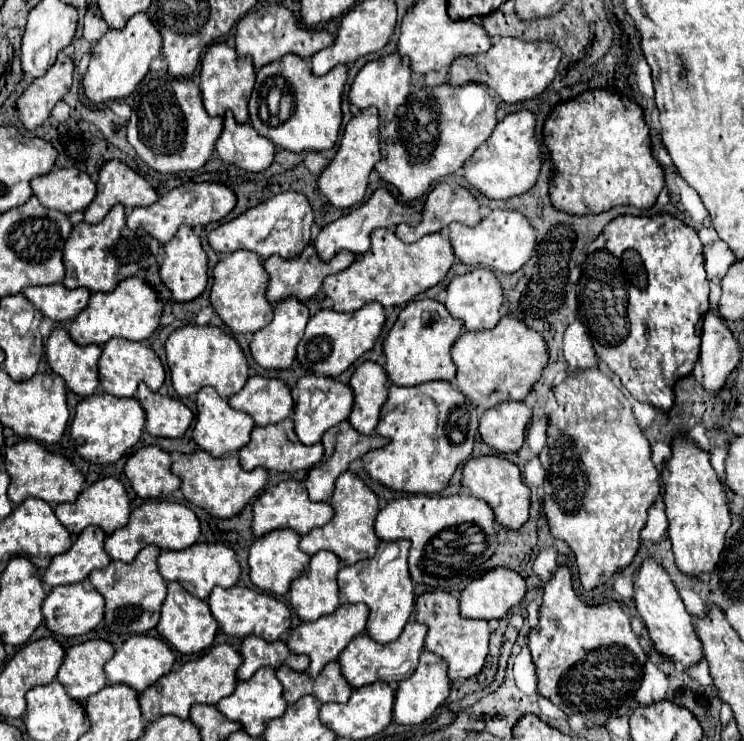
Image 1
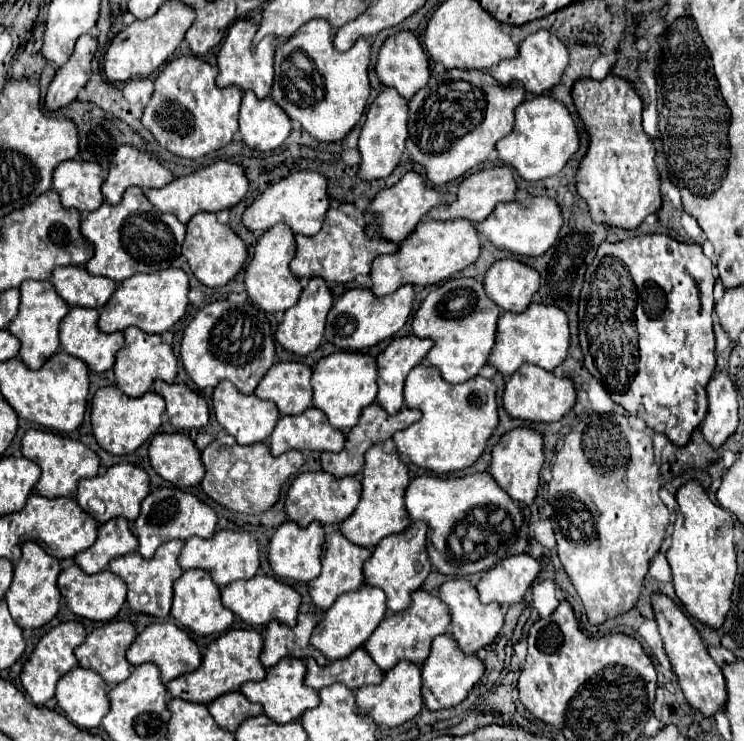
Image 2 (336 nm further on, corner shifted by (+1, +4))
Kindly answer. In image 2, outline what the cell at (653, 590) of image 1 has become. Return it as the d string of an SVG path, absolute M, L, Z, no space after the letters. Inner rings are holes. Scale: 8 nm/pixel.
M655 592L651 596L651 606L655 612L655 620L659 626L659 634L663 638L663 646L667 652L667 658L673 666L673 672L677 674L677 682L689 700L689 704L697 710L701 710L705 716L713 716L719 708L725 706L727 690L725 680L721 674L721 668L715 664L715 660L707 654L707 646L703 644L703 638L687 618L687 614L665 594Z

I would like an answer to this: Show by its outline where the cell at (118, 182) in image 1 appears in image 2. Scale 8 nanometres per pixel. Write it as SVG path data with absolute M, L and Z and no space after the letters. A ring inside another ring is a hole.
M119 146L111 164L109 176L103 182L103 196L107 204L117 204L123 192L131 186L137 188L163 188L173 180L171 172L163 168L155 158L149 154L133 148L133 146Z

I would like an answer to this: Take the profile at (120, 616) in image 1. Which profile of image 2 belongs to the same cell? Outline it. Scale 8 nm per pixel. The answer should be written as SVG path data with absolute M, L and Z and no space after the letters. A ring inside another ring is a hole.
M171 540L171 542L161 544L161 548L157 548L157 552L151 560L145 560L137 552L133 552L133 554L113 558L109 562L107 568L127 584L127 604L131 610L145 612L155 618L165 618L169 614L171 598L173 598L173 582L183 574L183 570L177 564L177 556L179 556L181 548L183 548L183 542ZM143 598L149 598L149 600L143 604Z

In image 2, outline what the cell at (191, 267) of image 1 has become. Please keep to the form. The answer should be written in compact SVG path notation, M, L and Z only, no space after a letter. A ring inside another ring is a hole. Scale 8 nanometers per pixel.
M199 212L186 224L183 256L187 258L189 268L193 270L195 278L201 284L205 284L209 288L217 288L217 286L225 286L243 268L243 264L247 260L247 248L245 248L243 240L227 224L217 222L215 214Z

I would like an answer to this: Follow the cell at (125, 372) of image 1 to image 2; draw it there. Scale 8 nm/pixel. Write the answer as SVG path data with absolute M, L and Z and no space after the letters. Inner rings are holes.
M127 328L125 332L125 344L123 348L117 352L115 356L115 382L117 388L121 392L125 392L127 396L141 396L145 394L151 384L155 380L163 380L163 382L173 382L175 374L177 374L177 358L173 354L173 348L165 342L161 342L159 334L147 334L139 328Z

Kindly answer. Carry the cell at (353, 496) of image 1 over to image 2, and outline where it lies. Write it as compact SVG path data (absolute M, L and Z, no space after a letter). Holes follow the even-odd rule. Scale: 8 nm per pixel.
M375 444L373 448L369 448L369 452L365 454L365 466L361 470L361 486L363 486L361 498L353 514L339 524L341 534L357 546L373 548L383 538L405 530L411 524L403 502L407 484L409 484L409 472L397 452L385 454L381 444Z

